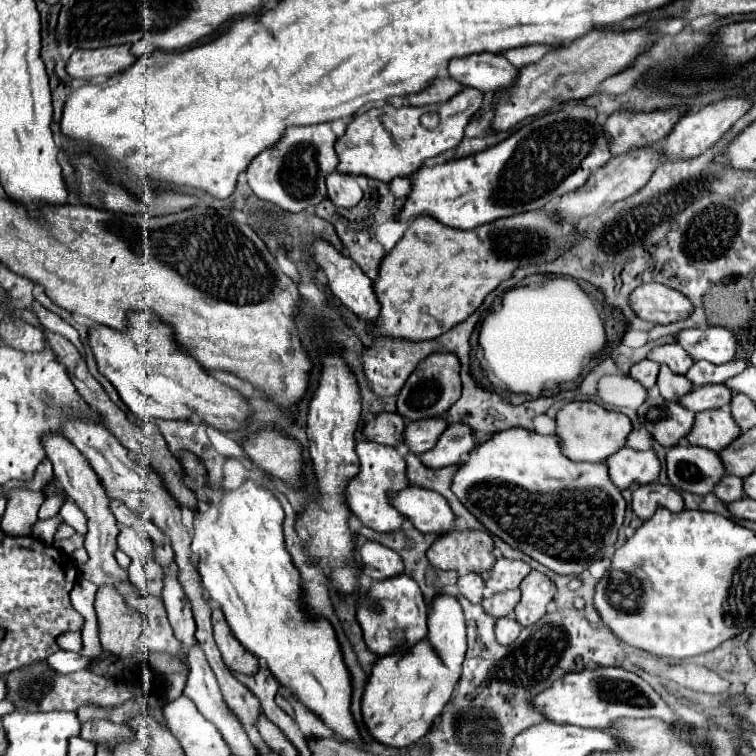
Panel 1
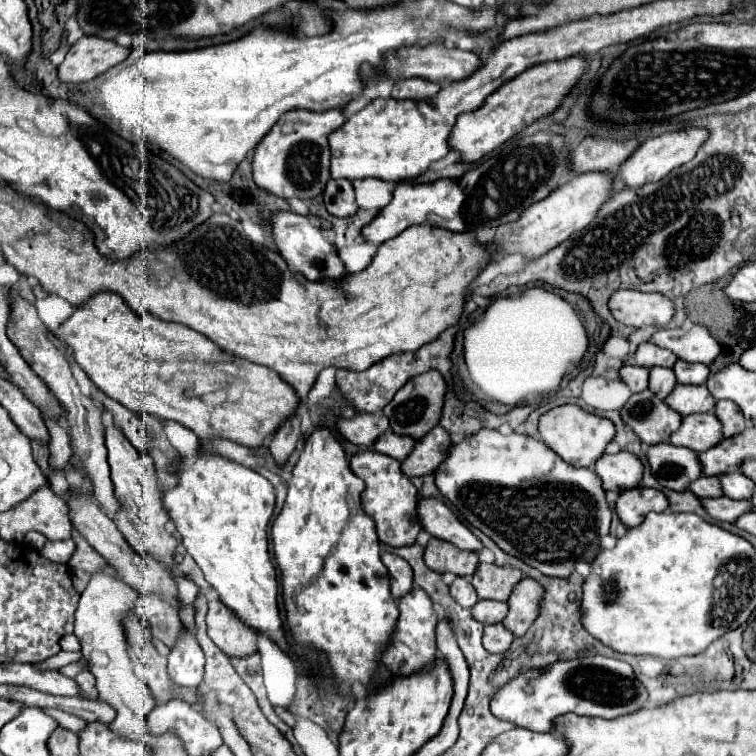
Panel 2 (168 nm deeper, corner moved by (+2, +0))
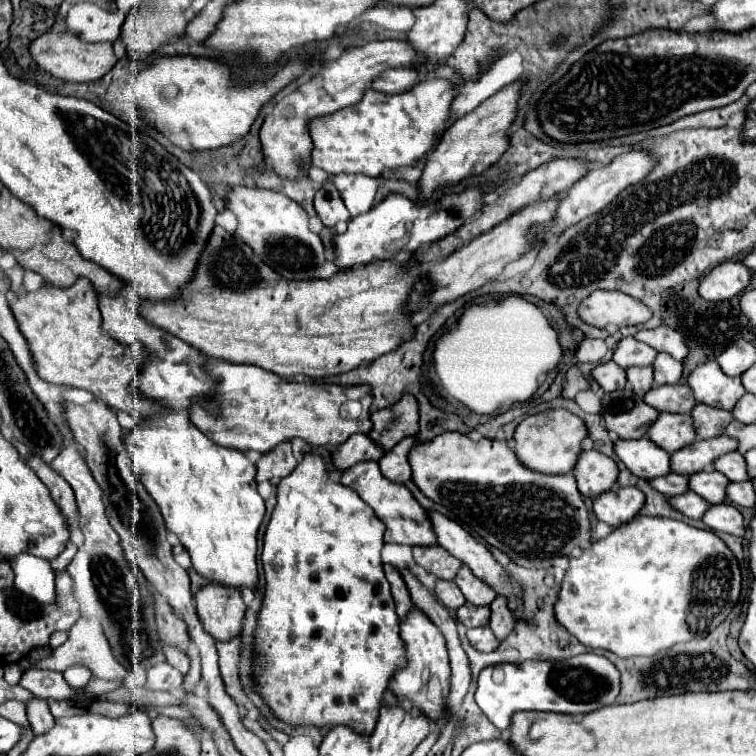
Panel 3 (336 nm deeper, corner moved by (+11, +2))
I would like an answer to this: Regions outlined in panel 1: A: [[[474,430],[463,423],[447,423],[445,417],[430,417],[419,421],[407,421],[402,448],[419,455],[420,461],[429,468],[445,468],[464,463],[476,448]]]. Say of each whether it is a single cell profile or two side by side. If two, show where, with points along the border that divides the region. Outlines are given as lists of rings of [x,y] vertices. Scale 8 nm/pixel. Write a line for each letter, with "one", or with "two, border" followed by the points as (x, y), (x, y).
A: two, border (449, 423), (440, 433), (437, 442), (430, 449), (423, 451), (419, 455)

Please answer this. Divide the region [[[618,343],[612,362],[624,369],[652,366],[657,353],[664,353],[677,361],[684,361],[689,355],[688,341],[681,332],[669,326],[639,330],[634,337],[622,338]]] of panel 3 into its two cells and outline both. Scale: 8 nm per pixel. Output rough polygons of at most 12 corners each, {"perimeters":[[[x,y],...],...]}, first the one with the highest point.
{"perimeters":[[[669,326],[639,330],[634,337],[677,361],[689,355],[688,341]],[[635,337],[622,338],[612,362],[627,369],[652,366],[657,350]]]}

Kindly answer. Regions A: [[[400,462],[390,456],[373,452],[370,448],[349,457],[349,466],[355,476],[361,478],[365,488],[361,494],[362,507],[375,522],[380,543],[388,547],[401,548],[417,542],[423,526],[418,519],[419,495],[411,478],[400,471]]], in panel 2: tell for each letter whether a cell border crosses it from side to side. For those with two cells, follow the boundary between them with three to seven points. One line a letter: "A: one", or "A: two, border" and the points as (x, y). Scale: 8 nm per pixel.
A: one

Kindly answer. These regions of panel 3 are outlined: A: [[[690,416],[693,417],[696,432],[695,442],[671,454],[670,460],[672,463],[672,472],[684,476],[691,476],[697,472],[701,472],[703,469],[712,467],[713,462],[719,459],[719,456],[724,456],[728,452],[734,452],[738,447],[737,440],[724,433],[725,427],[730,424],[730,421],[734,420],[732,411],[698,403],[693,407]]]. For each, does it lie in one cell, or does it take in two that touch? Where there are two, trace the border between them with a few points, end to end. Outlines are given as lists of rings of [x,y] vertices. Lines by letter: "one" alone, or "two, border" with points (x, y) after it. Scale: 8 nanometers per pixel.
A: two, border (723, 433), (704, 439), (696, 439)

